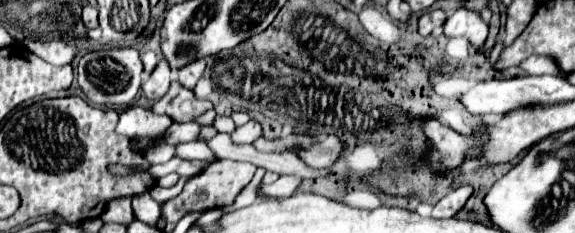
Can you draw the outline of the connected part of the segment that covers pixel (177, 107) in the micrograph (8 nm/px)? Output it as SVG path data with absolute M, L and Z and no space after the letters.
M174 82L170 92L152 106L154 114L166 114L174 122L194 122L206 110L212 110L212 102L198 100L194 92L190 88L182 88L180 82Z

